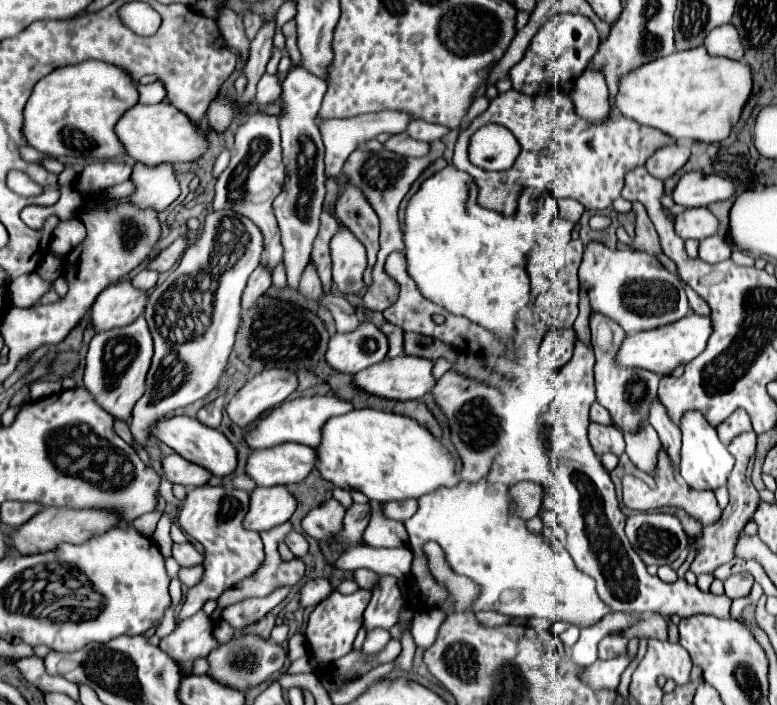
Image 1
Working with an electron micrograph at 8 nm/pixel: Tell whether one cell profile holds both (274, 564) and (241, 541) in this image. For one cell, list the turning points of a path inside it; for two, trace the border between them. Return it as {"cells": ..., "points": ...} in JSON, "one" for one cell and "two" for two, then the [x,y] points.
{"cells":"two","points":[[217,601],[225,590],[232,588],[241,580],[247,578],[247,576],[255,573],[264,562],[265,551],[260,533]]}

